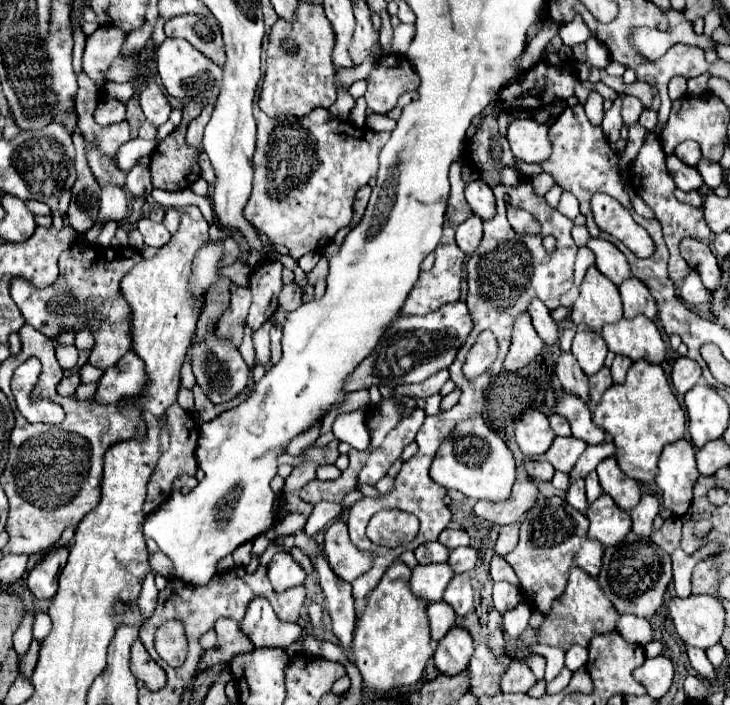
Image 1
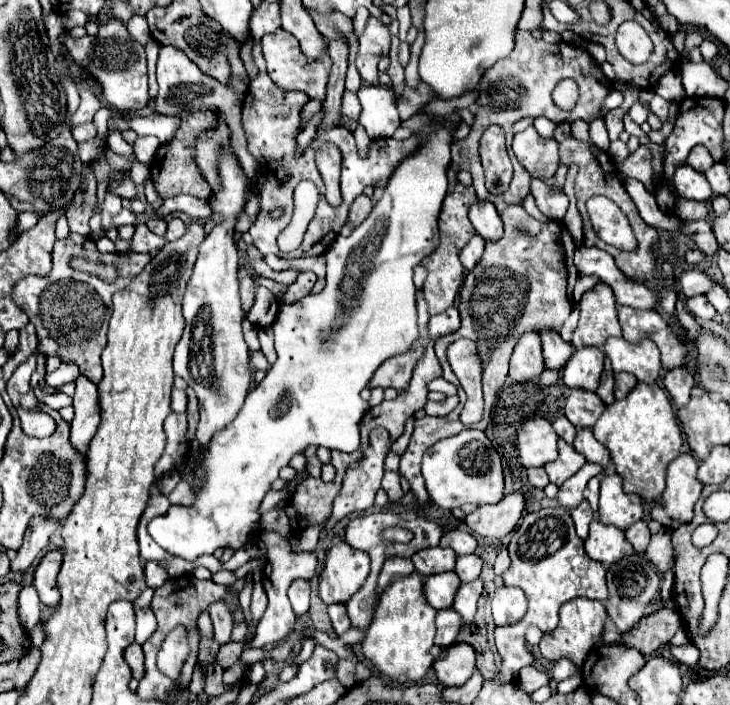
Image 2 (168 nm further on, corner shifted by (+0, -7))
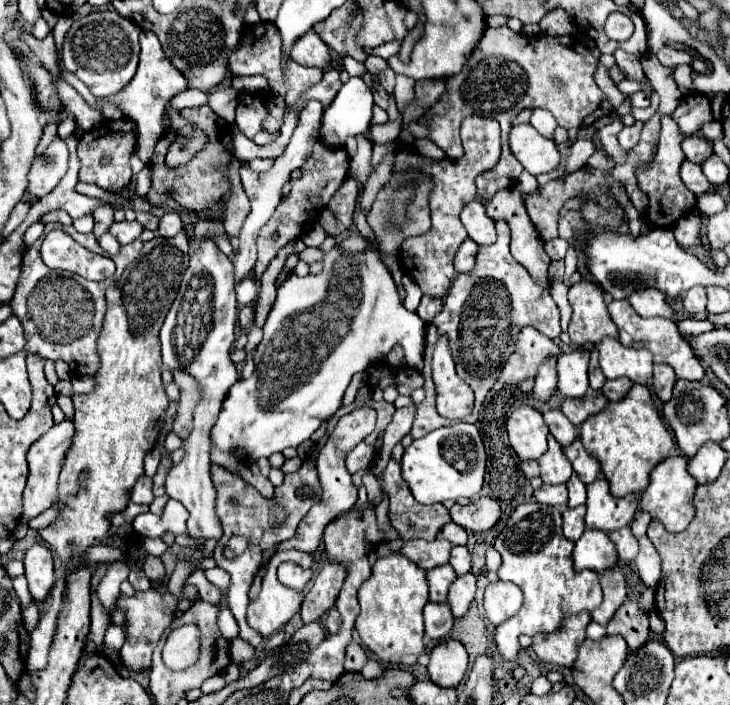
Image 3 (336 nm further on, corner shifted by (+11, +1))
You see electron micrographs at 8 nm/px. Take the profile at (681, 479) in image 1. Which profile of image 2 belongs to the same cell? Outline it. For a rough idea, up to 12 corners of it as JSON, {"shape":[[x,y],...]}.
{"shape":[[683,453],[667,467],[667,489],[651,519],[677,529],[693,519],[703,485]]}

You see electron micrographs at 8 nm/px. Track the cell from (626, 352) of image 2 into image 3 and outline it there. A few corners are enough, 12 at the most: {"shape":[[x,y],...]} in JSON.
{"shape":[[606,337],[598,343],[606,379],[648,385],[652,353]]}

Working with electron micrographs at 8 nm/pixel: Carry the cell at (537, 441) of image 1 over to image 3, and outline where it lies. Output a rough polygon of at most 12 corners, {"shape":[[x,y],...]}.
{"shape":[[524,405],[506,419],[510,445],[520,459],[546,451],[542,413]]}

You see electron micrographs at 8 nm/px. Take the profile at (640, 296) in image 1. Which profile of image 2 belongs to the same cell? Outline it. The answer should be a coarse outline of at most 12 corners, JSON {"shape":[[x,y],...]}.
{"shape":[[617,307],[623,339],[651,339],[665,369],[689,355],[657,311]]}

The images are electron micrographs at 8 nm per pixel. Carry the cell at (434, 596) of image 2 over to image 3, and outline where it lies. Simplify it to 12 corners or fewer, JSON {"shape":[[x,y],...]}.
{"shape":[[450,565],[430,569],[430,601],[444,603],[456,579]]}

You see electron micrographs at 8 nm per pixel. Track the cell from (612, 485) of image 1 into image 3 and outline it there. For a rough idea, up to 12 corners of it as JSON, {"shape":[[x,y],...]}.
{"shape":[[604,477],[588,489],[586,527],[632,523],[636,495],[614,497]]}

